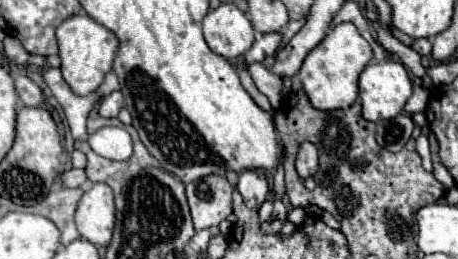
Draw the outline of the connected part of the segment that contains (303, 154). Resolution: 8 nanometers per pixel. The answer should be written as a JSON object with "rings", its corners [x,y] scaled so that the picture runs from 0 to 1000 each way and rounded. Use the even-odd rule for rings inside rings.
{"rings":[[[657,552],[653,560],[653,591],[648,591],[648,622],[644,645],[657,660],[670,660],[670,691],[679,683],[679,668],[692,660],[692,575],[683,552]]]}

